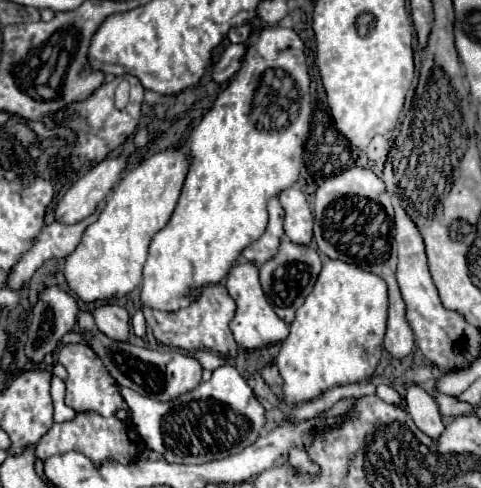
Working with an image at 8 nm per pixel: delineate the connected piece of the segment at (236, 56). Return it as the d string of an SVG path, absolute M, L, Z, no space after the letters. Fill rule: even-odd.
M227 44L221 58L213 64L213 70L211 70L213 82L225 84L227 80L231 80L237 74L237 70L241 68L243 54L245 54L243 44Z

